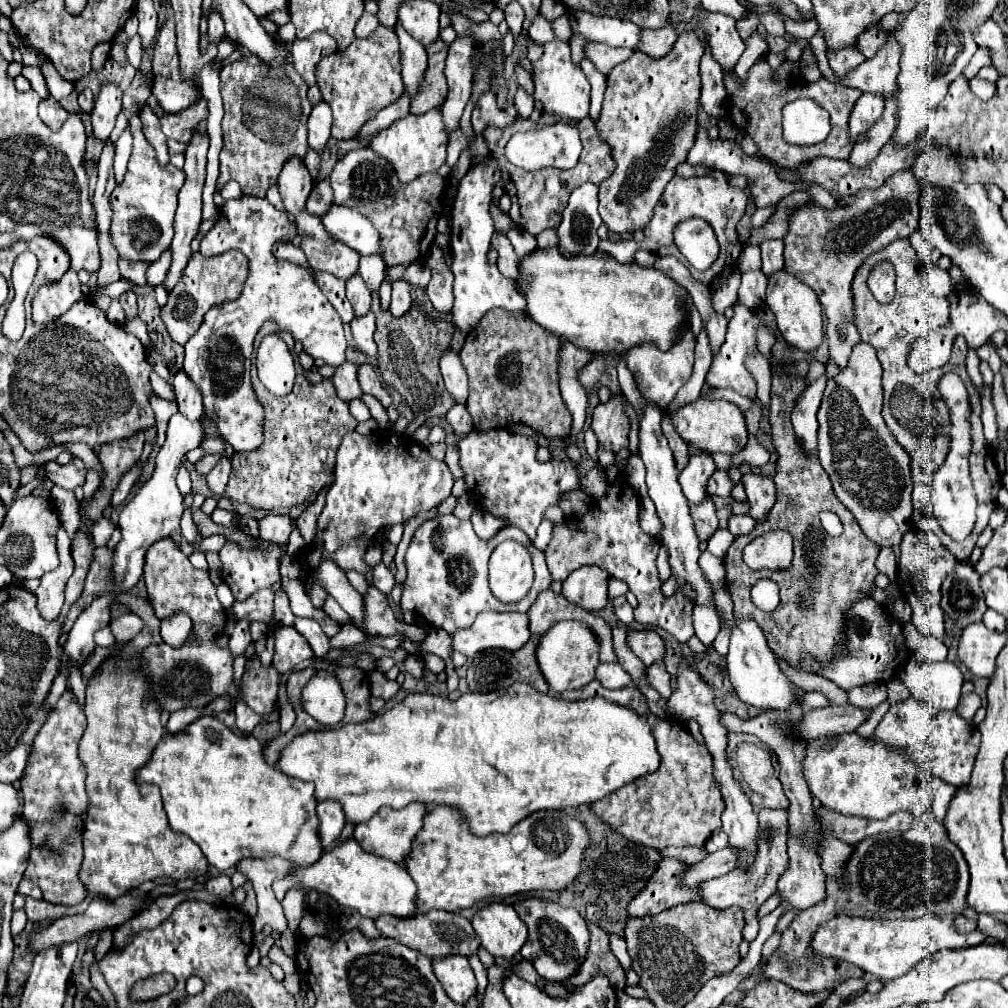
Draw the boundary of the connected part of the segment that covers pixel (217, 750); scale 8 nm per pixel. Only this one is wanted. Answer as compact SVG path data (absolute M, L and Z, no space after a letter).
M201 717L177 735L163 735L151 761L139 769L137 781L149 781L161 789L163 809L171 829L189 835L203 849L209 865L219 871L233 869L243 859L265 859L271 855L279 855L291 861L293 867L305 869L323 855L313 785L295 781L269 765L263 757L261 743L253 735L235 735L215 717Z

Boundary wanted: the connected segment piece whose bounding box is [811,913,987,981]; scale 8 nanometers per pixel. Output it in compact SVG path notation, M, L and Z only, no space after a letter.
M925 913L917 919L857 919L841 915L817 929L811 947L817 955L849 961L881 981L891 981L909 973L919 961L941 949L961 949L961 945L977 945L985 939L987 935L979 929L959 933L953 919L939 919L933 913Z

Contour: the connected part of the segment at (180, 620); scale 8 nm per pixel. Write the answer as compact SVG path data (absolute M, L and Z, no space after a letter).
M177 611L171 617L161 619L161 637L167 645L171 645L171 647L183 645L187 641L189 633L191 633L191 619L187 613Z

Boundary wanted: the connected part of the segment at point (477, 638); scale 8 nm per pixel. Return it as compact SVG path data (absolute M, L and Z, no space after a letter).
M483 611L469 629L453 635L453 649L467 657L485 649L505 649L513 653L521 649L529 637L527 613Z

